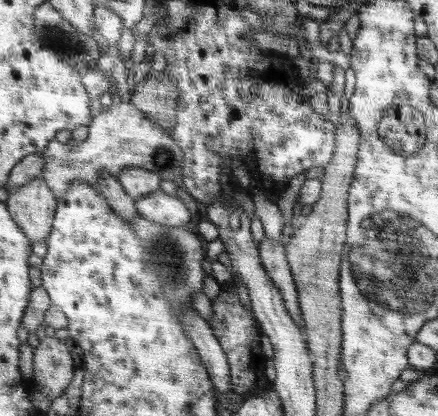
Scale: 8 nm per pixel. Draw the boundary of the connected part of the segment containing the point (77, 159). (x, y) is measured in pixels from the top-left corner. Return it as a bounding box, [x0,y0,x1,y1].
[41,103,183,202]

